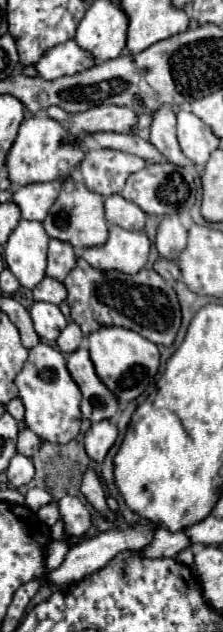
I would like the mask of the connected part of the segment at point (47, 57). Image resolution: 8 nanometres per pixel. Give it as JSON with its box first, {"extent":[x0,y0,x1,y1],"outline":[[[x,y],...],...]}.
{"extent":[36,41,96,79],"outline":[[[66,41],[62,45],[56,45],[54,49],[48,49],[42,59],[38,61],[36,69],[42,79],[58,79],[64,75],[74,75],[78,71],[86,71],[96,65],[96,59],[92,53],[78,47],[76,41]]]}

